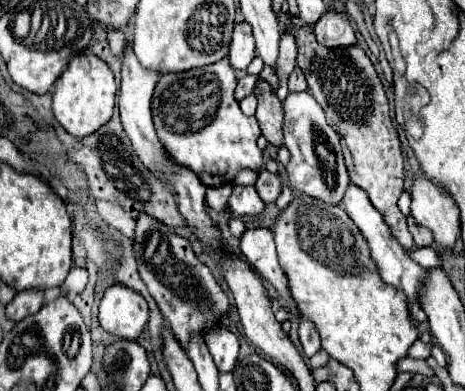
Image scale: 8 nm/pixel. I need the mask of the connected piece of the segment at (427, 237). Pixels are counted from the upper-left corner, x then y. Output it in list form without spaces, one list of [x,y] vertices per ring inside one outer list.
[[[407,216],[407,224],[409,224],[409,232],[413,234],[413,240],[415,240],[417,246],[425,248],[425,246],[433,244],[433,232],[429,232],[429,228],[419,226],[413,216]]]

